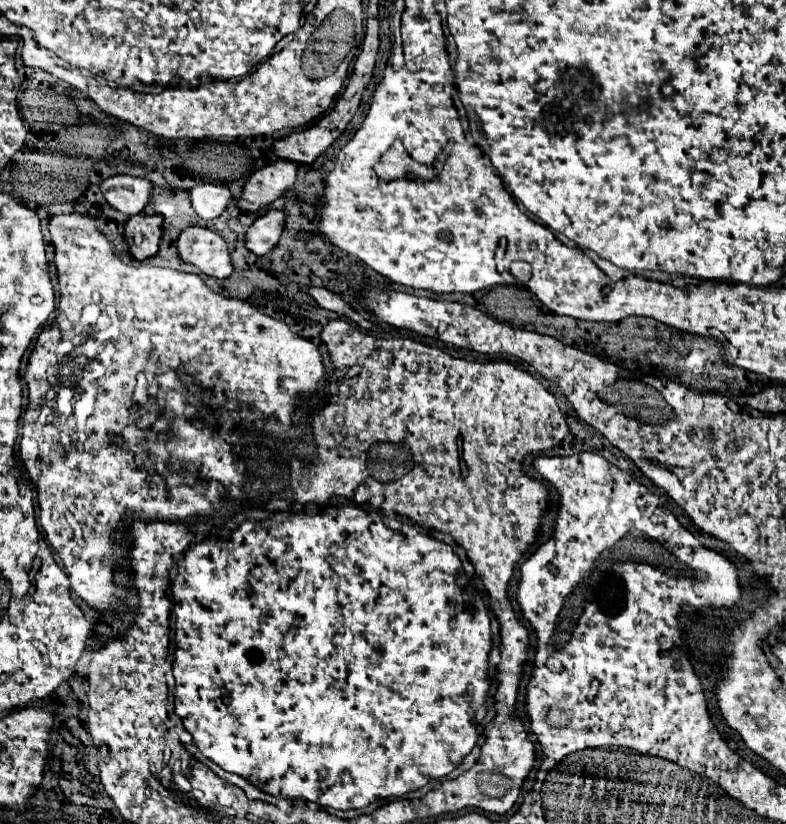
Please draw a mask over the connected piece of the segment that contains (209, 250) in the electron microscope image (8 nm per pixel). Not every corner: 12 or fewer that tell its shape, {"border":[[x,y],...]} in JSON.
{"border":[[190,226],[176,240],[180,260],[200,274],[234,272],[224,238]]}

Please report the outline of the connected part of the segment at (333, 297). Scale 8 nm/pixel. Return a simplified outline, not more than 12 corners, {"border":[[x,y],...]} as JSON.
{"border":[[310,288],[310,298],[326,310],[332,310],[370,330],[372,322],[362,318],[338,294],[326,288]]}

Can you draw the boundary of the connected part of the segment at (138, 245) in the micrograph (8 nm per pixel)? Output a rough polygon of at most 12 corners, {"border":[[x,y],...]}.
{"border":[[130,216],[124,238],[134,260],[158,252],[160,216]]}

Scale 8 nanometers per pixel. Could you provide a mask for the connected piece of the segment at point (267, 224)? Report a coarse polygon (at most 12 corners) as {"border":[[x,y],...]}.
{"border":[[268,210],[246,230],[246,248],[268,254],[284,232],[284,212]]}

